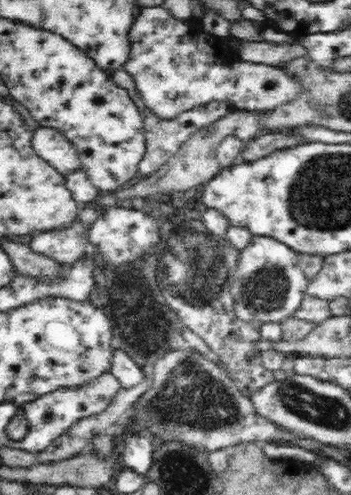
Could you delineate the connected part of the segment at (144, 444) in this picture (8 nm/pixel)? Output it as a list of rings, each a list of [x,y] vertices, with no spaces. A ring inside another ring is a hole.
[[[131,435],[127,437],[127,447],[123,451],[122,465],[144,478],[151,475],[155,461],[155,445],[151,436]]]

